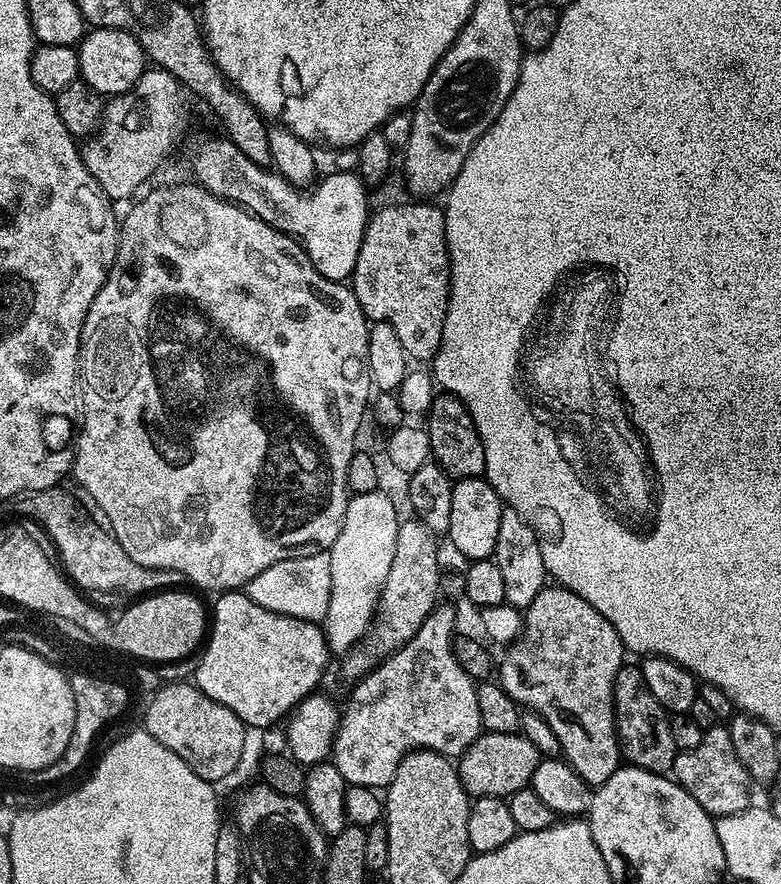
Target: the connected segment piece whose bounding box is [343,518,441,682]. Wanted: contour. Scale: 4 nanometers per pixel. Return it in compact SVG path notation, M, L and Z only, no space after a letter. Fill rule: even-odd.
M400 520L394 562L390 562L390 574L386 574L376 619L359 647L343 657L344 672L352 682L363 680L377 664L381 664L388 656L393 656L402 645L410 642L410 638L418 634L422 622L426 622L426 618L441 599L440 556L436 553L436 540L437 533L431 532L421 520Z

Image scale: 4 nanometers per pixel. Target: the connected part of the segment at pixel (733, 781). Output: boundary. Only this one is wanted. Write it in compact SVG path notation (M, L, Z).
M717 726L707 729L694 750L677 751L671 775L702 806L702 810L713 818L726 815L736 815L749 808L748 784L750 777L746 766L734 752L734 742L730 740L727 727Z

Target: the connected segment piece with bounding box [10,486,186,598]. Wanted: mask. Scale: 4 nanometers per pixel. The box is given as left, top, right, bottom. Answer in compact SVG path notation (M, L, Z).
M64 486L43 488L37 492L26 492L23 496L13 496L10 507L20 516L33 516L48 531L53 544L51 547L54 552L56 547L55 555L68 579L87 593L125 592L126 595L132 596L128 598L140 598L145 594L180 590L185 587L185 578L178 574L178 570L162 570L134 562L134 558L130 558L130 554L122 550L111 531L99 519L91 520L87 510L64 489Z

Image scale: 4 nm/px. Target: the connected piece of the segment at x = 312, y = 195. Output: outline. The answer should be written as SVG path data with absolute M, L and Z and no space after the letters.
M233 144L224 156L216 159L215 167L215 185L228 186L236 180L235 203L301 244L318 274L341 282L351 277L370 219L369 189L355 171L332 172L311 190L301 190L271 167L263 168L250 162Z

